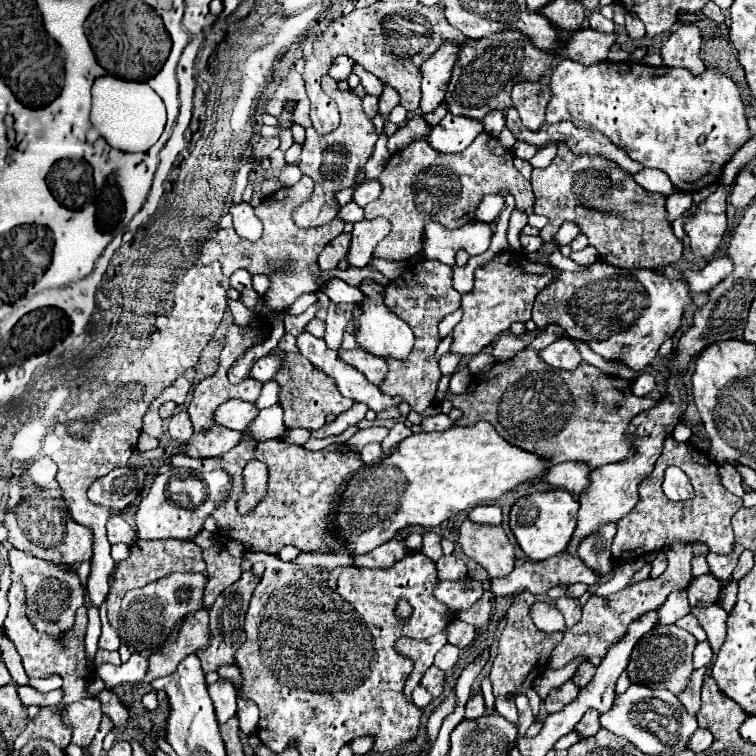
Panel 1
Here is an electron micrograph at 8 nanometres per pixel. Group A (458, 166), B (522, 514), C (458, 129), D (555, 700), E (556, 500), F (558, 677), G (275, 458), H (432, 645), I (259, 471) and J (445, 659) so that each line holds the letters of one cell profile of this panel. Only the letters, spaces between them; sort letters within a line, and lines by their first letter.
A
B E
C
D
F
G
H
I
J

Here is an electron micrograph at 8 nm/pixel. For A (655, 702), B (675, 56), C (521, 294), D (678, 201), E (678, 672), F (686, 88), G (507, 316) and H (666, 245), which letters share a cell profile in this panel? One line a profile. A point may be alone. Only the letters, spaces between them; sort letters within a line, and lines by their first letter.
A
B
C G
D
E
F
H

